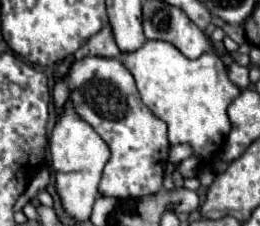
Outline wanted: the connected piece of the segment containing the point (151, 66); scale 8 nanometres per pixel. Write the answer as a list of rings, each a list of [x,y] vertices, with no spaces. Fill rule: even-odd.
[[[147,41],[139,51],[119,55],[119,61],[135,77],[143,103],[155,117],[167,123],[169,145],[187,143],[193,149],[193,157],[199,159],[199,165],[207,165],[209,159],[221,153],[231,129],[227,107],[241,89],[229,79],[227,67],[217,53],[203,53],[199,59],[187,59],[171,43]]]

